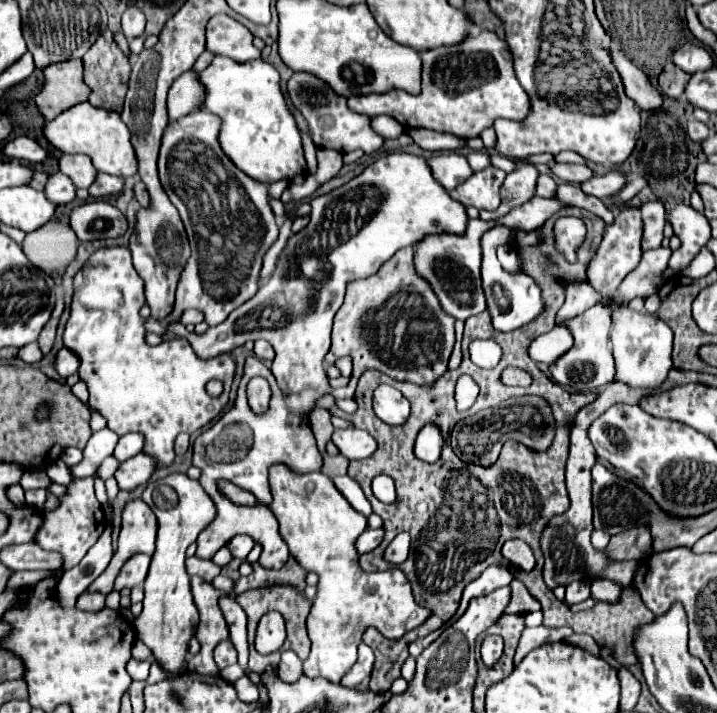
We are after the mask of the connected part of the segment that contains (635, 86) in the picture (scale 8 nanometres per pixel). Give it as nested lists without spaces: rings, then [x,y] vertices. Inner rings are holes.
[[[612,48],[612,58],[616,62],[616,68],[620,70],[628,98],[632,98],[640,110],[646,110],[646,112],[662,110],[664,96],[658,94],[654,86],[648,86],[648,76],[638,66],[634,66],[622,50]]]

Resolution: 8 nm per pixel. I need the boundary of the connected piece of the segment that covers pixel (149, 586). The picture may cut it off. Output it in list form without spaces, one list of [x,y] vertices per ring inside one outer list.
[[[170,474],[158,484],[168,484],[176,490],[178,494],[178,504],[168,510],[160,512],[154,502],[152,502],[152,486],[144,490],[142,500],[154,510],[158,518],[158,540],[156,540],[156,552],[152,556],[152,564],[144,582],[144,610],[136,618],[134,628],[138,640],[142,640],[154,654],[154,658],[170,672],[178,672],[186,664],[186,650],[188,650],[188,640],[194,636],[194,630],[198,626],[198,610],[192,602],[190,594],[190,580],[184,568],[184,558],[186,558],[186,548],[196,542],[198,534],[216,516],[216,506],[212,498],[204,492],[204,488],[198,480],[188,478],[186,474]]]

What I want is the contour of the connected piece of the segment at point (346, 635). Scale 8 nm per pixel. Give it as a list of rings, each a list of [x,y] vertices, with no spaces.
[[[274,464],[268,472],[268,482],[274,496],[270,506],[278,518],[280,536],[290,546],[290,554],[298,560],[298,564],[320,576],[318,594],[312,602],[312,610],[306,620],[306,630],[312,642],[312,650],[304,662],[304,674],[314,678],[322,676],[336,684],[356,662],[356,648],[362,642],[362,634],[368,626],[376,626],[386,638],[396,640],[396,638],[402,638],[408,630],[422,624],[428,618],[428,610],[414,602],[408,580],[404,578],[404,572],[398,567],[384,572],[374,572],[374,574],[360,570],[354,542],[358,534],[366,530],[366,516],[356,514],[356,510],[352,510],[352,506],[346,502],[344,496],[340,496],[340,492],[336,490],[334,482],[328,476],[318,472],[298,474],[298,472],[292,472],[286,464]]]

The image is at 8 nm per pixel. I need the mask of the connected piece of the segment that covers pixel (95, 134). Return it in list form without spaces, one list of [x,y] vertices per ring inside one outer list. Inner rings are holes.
[[[80,102],[68,110],[64,110],[60,116],[56,116],[52,122],[46,122],[44,138],[62,154],[86,154],[92,160],[92,166],[98,172],[106,172],[112,176],[132,176],[136,174],[136,156],[130,144],[130,134],[126,124],[120,120],[118,112],[108,112],[94,108],[88,102]]]

